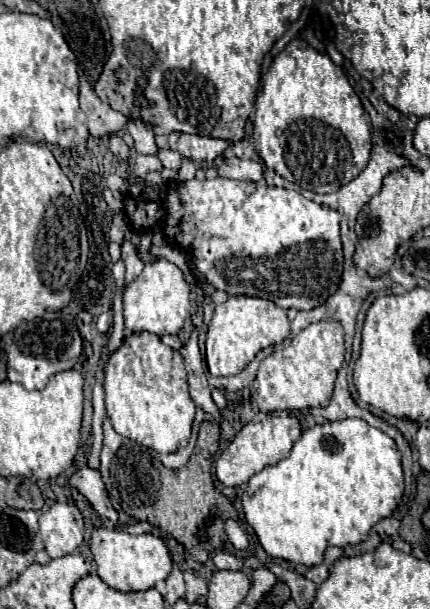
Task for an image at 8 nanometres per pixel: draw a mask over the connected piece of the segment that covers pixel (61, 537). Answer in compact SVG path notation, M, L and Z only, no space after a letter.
M54 504L40 516L40 534L50 558L72 554L84 542L84 518L72 504Z

